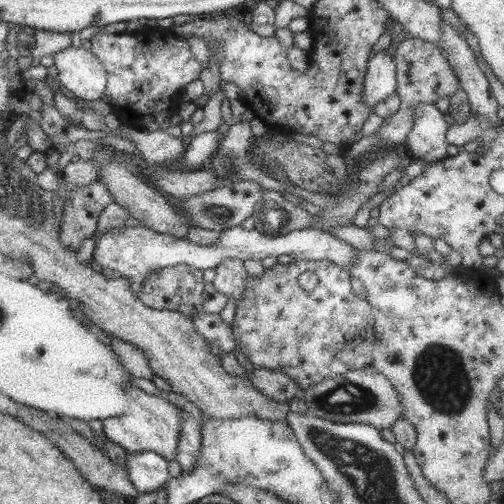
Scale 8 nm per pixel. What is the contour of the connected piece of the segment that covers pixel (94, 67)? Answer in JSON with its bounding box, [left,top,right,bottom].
[52,44,106,99]

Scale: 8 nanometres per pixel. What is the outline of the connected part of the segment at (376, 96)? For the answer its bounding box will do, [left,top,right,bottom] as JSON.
[363,50,396,110]

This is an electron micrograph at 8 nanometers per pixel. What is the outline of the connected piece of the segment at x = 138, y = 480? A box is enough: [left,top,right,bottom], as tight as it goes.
[124,452,170,494]

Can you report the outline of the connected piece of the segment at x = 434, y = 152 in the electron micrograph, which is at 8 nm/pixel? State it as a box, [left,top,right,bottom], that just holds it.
[403,103,449,162]

